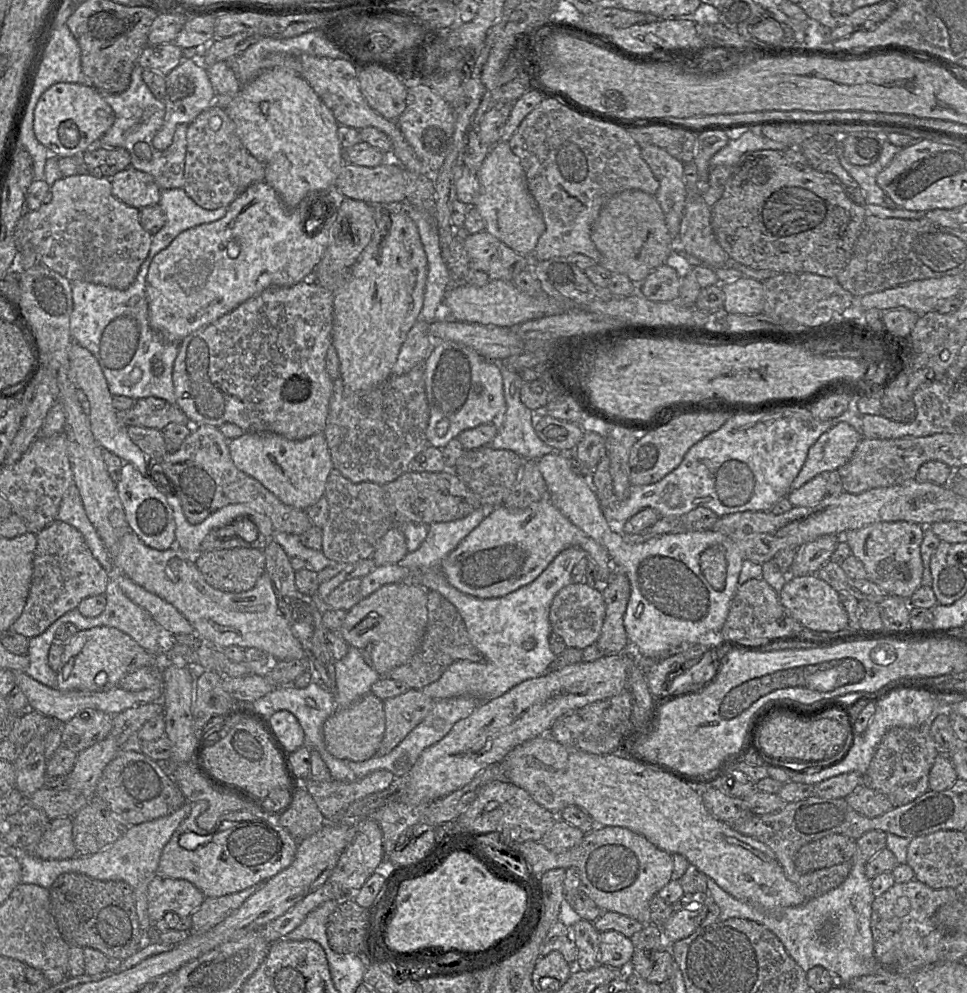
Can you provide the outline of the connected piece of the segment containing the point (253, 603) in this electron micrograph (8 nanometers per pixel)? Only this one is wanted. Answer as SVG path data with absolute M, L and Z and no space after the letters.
M128 531L120 540L113 563L117 571L172 604L189 621L199 637L217 648L258 648L277 661L305 658L300 642L293 636L278 608L272 581L267 573L264 572L250 590L224 592L205 581L195 565L194 556L176 544L167 550L150 548L134 532Z

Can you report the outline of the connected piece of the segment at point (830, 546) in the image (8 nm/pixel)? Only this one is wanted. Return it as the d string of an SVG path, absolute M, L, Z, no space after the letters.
M823 535L801 545L797 549L789 576L816 574L830 560L840 538L837 535Z

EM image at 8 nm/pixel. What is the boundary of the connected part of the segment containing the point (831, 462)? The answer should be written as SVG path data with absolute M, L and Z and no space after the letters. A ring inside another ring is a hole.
M840 422L823 433L809 448L803 467L791 484L791 491L818 474L839 469L852 457L862 439L862 434L846 422Z

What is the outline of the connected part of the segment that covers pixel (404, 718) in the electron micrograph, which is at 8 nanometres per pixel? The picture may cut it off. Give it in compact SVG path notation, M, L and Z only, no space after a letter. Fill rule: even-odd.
M418 689L385 700L385 732L374 756L387 755L399 745L430 713L434 701Z

